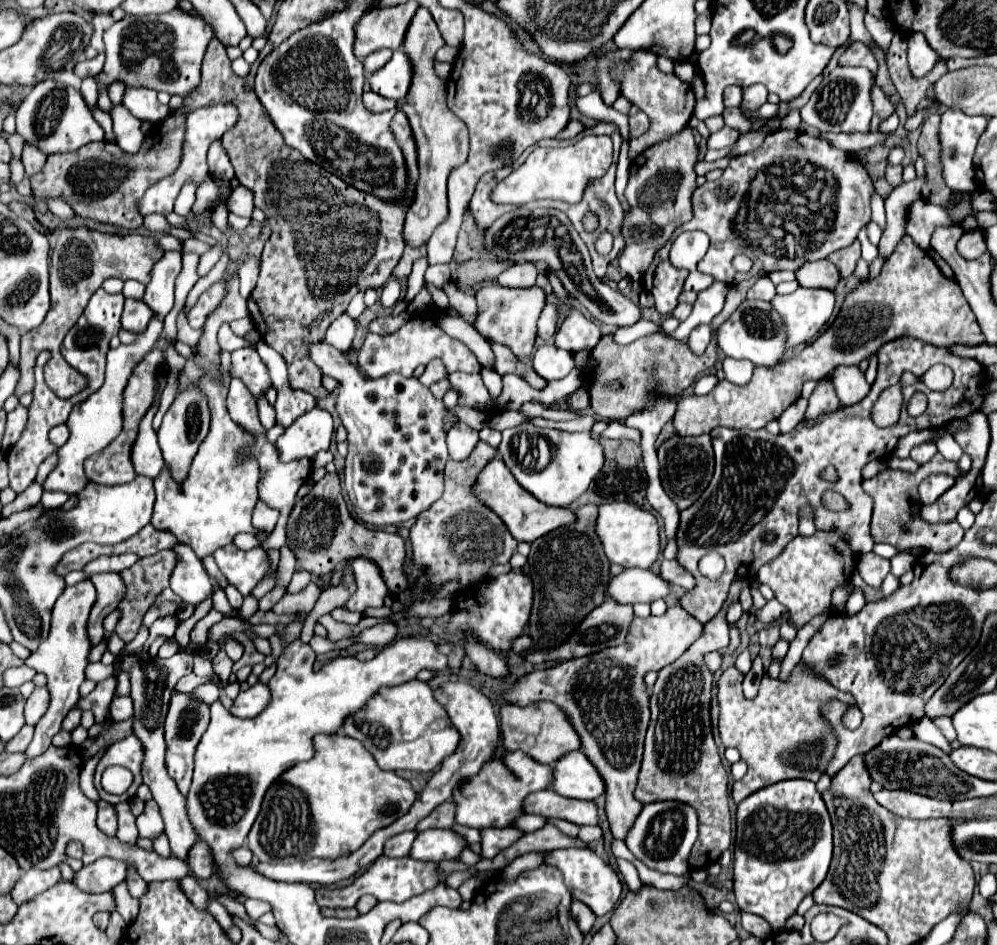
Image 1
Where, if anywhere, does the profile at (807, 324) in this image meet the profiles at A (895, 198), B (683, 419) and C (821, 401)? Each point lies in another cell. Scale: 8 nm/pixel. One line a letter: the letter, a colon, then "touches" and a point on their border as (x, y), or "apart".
A: apart
B: touches (811, 340)
C: apart

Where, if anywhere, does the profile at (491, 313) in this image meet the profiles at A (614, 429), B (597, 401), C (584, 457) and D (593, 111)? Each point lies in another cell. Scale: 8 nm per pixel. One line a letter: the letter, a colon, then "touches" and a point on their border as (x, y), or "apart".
A: apart
B: apart
C: apart
D: apart

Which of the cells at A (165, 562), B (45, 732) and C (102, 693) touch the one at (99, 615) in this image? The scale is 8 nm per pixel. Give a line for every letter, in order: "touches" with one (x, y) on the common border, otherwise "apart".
A: touches (125, 589)
B: touches (90, 611)
C: apart

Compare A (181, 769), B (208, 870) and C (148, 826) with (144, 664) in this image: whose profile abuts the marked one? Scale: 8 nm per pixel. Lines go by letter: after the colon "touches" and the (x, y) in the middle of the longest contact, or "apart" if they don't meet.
A: touches (165, 749)
B: touches (191, 849)
C: touches (160, 813)

